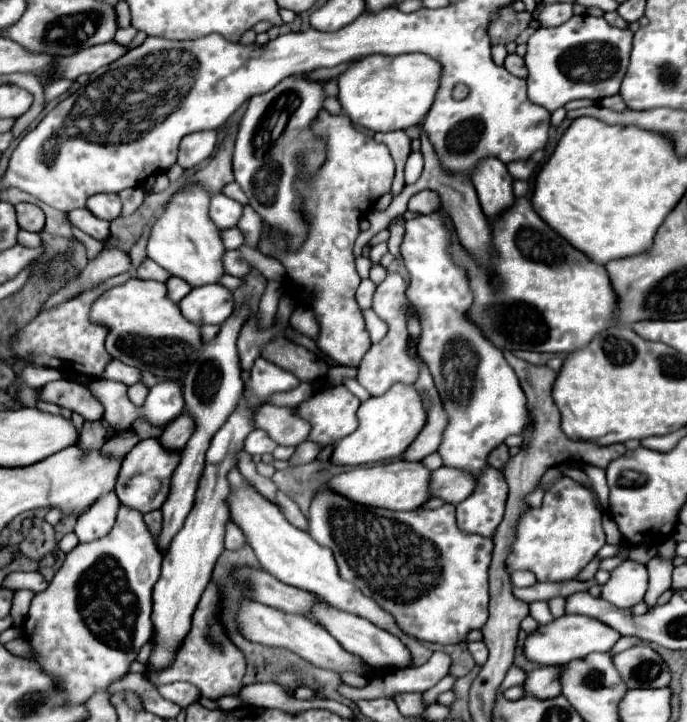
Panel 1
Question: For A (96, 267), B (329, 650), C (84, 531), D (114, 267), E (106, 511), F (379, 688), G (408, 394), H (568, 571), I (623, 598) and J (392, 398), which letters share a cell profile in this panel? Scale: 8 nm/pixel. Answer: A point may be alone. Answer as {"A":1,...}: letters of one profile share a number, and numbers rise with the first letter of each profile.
{"A":1,"B":2,"C":3,"D":1,"E":3,"F":4,"G":5,"H":6,"I":7,"J":5}

